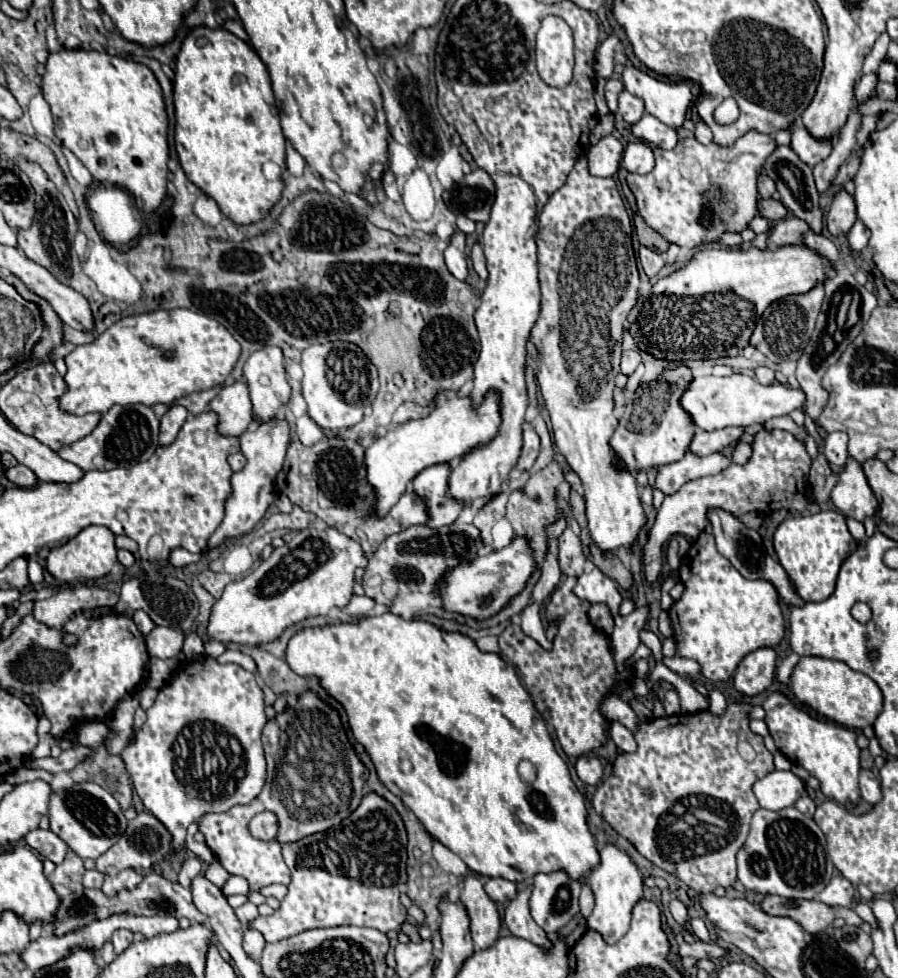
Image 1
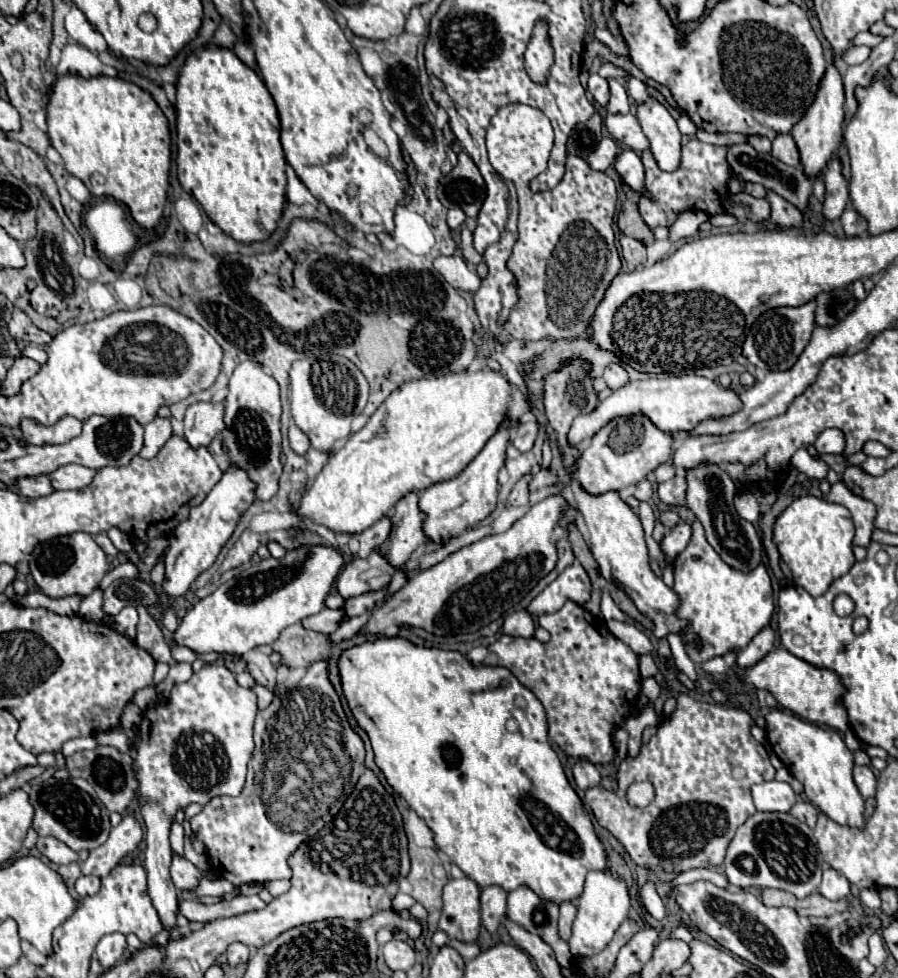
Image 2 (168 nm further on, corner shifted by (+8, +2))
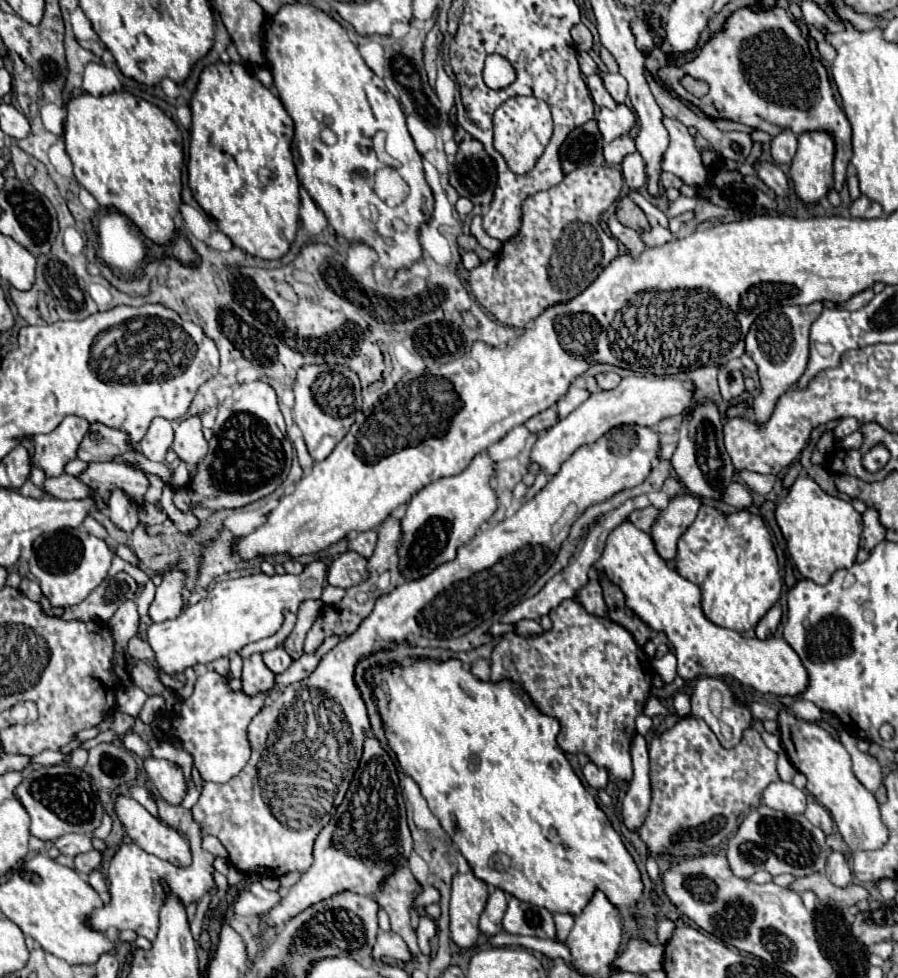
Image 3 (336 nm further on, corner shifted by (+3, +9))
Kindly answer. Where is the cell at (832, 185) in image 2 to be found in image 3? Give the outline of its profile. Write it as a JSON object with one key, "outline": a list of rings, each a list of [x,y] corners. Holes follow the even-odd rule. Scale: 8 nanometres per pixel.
{"outline":[[[743,6],[743,8],[739,8],[727,16],[721,30],[715,32],[705,42],[705,46],[699,50],[699,54],[691,62],[667,64],[667,66],[657,70],[657,76],[663,82],[663,86],[673,90],[683,100],[695,104],[695,96],[691,96],[679,84],[679,78],[683,76],[683,72],[689,72],[689,76],[693,76],[695,80],[703,80],[709,86],[709,94],[705,94],[701,98],[699,108],[712,119],[741,122],[741,124],[769,134],[771,134],[771,128],[777,130],[779,126],[789,128],[795,134],[801,134],[805,130],[827,130],[827,132],[831,132],[835,138],[835,186],[833,188],[837,192],[841,192],[845,178],[847,178],[847,164],[851,160],[851,126],[849,126],[843,110],[839,108],[839,104],[835,100],[835,94],[833,94],[825,66],[821,64],[821,60],[813,58],[813,54],[809,52],[807,38],[801,34],[797,22],[791,18],[791,14],[787,10],[783,10],[779,6],[769,8],[769,10],[765,10],[761,6]]]}

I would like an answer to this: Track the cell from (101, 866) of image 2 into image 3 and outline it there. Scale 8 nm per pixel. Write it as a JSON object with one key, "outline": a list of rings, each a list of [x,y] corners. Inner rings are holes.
{"outline":[[[91,850],[91,852],[85,852],[85,854],[79,854],[75,858],[75,870],[81,872],[81,874],[89,874],[91,870],[99,868],[103,860],[103,852],[101,850]]]}

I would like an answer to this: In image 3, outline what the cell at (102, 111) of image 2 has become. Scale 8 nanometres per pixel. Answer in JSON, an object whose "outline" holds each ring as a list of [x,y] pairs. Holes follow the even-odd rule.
{"outline":[[[119,90],[119,92],[109,92],[109,94],[101,94],[101,96],[93,96],[89,92],[83,92],[79,96],[73,96],[69,98],[67,102],[67,118],[65,118],[65,130],[63,130],[63,142],[65,142],[65,150],[73,162],[73,172],[75,172],[75,178],[77,182],[89,190],[97,202],[101,206],[115,206],[119,212],[123,212],[135,226],[141,228],[141,232],[151,238],[153,242],[157,244],[167,244],[173,236],[173,230],[175,230],[175,224],[173,224],[173,216],[175,212],[179,210],[179,204],[181,204],[181,168],[183,168],[183,138],[181,138],[181,132],[177,128],[177,124],[155,104],[147,102],[147,100],[141,100],[137,96],[133,96],[131,92],[127,90]]]}

